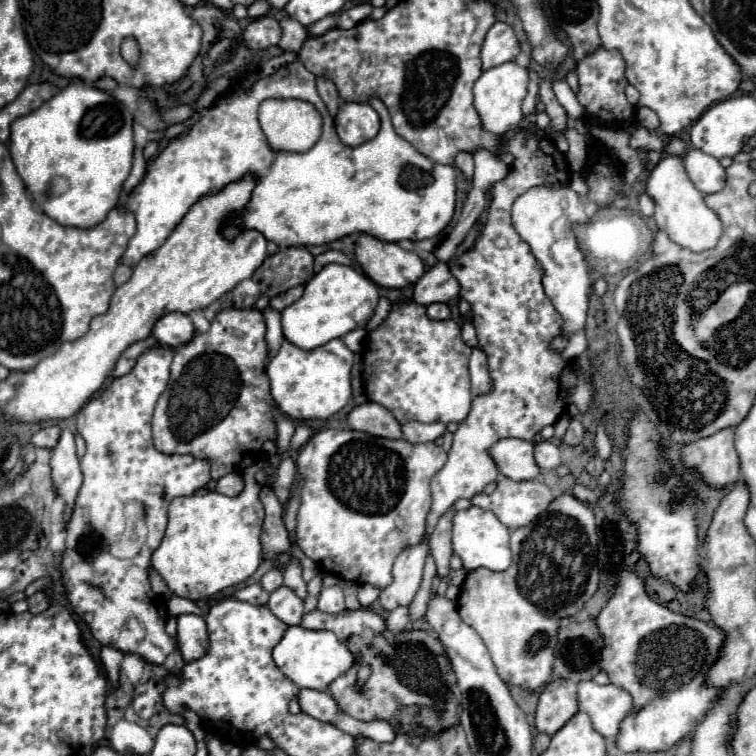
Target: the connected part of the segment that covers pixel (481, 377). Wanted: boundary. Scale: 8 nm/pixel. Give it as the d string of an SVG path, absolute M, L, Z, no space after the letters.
M474 347L470 355L470 377L472 377L472 395L486 395L492 391L486 353L478 347Z

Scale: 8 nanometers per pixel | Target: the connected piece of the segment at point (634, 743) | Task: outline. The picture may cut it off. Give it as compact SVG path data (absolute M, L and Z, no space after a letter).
M632 571L620 573L614 595L608 601L608 605L600 611L596 623L606 643L600 653L600 667L602 671L608 673L612 685L622 687L634 699L634 713L632 717L626 717L622 721L614 747L622 753L670 749L674 743L678 743L698 725L698 719L710 711L710 707L720 695L718 689L704 687L704 675L720 653L720 647L724 643L724 633L718 627L674 613L658 605L656 601L652 601L644 591L642 579Z

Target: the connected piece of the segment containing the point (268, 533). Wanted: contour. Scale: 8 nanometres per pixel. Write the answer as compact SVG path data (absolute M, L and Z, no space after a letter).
M263 487L260 500L265 510L260 543L262 543L262 557L274 559L276 555L290 549L288 532L282 520L282 506L271 488Z

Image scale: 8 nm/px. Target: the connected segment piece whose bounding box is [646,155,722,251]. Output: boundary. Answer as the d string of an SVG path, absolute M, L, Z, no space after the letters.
M668 155L650 171L650 177L646 181L646 193L656 203L654 221L658 229L664 229L674 243L692 251L706 251L718 243L722 235L722 223L718 215L706 207L704 195L694 187L694 183L686 175L686 169L680 157Z

